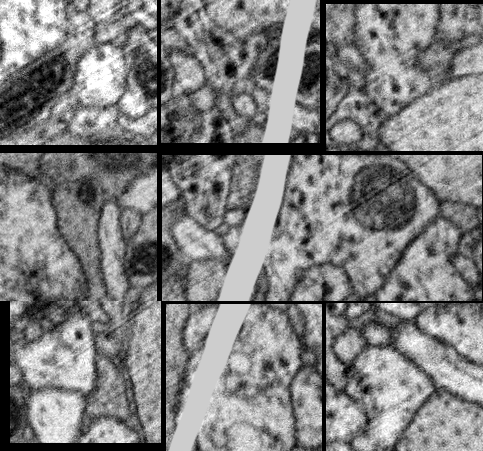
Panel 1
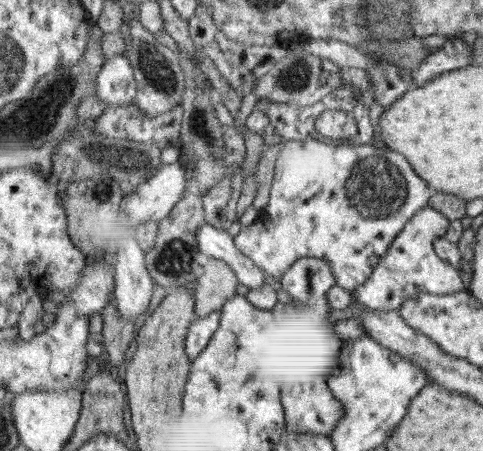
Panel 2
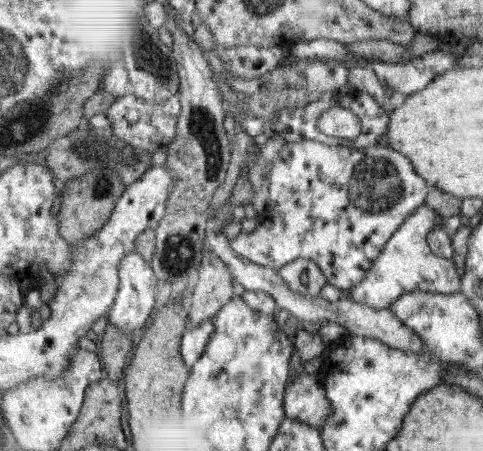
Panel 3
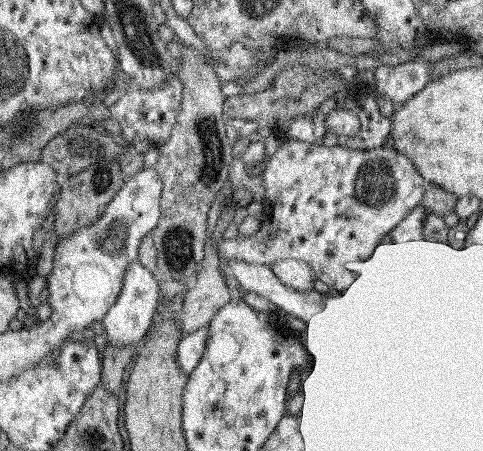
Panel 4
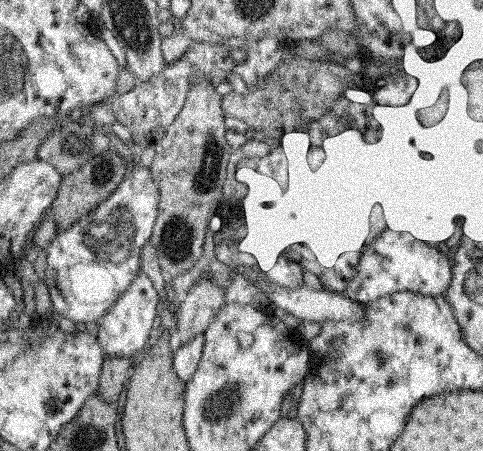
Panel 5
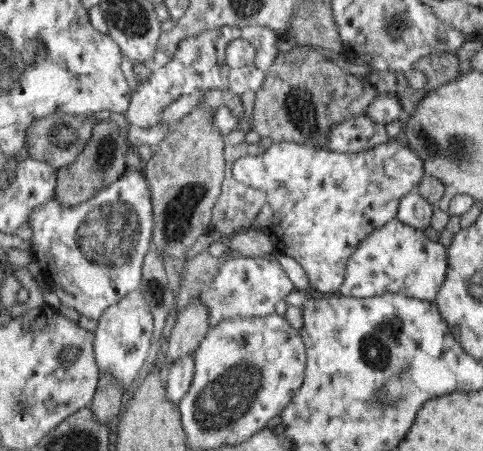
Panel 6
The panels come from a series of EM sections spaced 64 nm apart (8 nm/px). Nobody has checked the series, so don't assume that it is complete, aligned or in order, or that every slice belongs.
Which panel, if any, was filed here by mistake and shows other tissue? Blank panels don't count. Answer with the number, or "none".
none

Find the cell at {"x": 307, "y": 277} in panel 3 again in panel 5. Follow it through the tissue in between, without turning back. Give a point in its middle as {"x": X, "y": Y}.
{"x": 282, "y": 271}

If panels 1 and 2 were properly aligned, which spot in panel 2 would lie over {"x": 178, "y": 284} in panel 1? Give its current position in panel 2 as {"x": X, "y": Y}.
{"x": 192, "y": 285}

